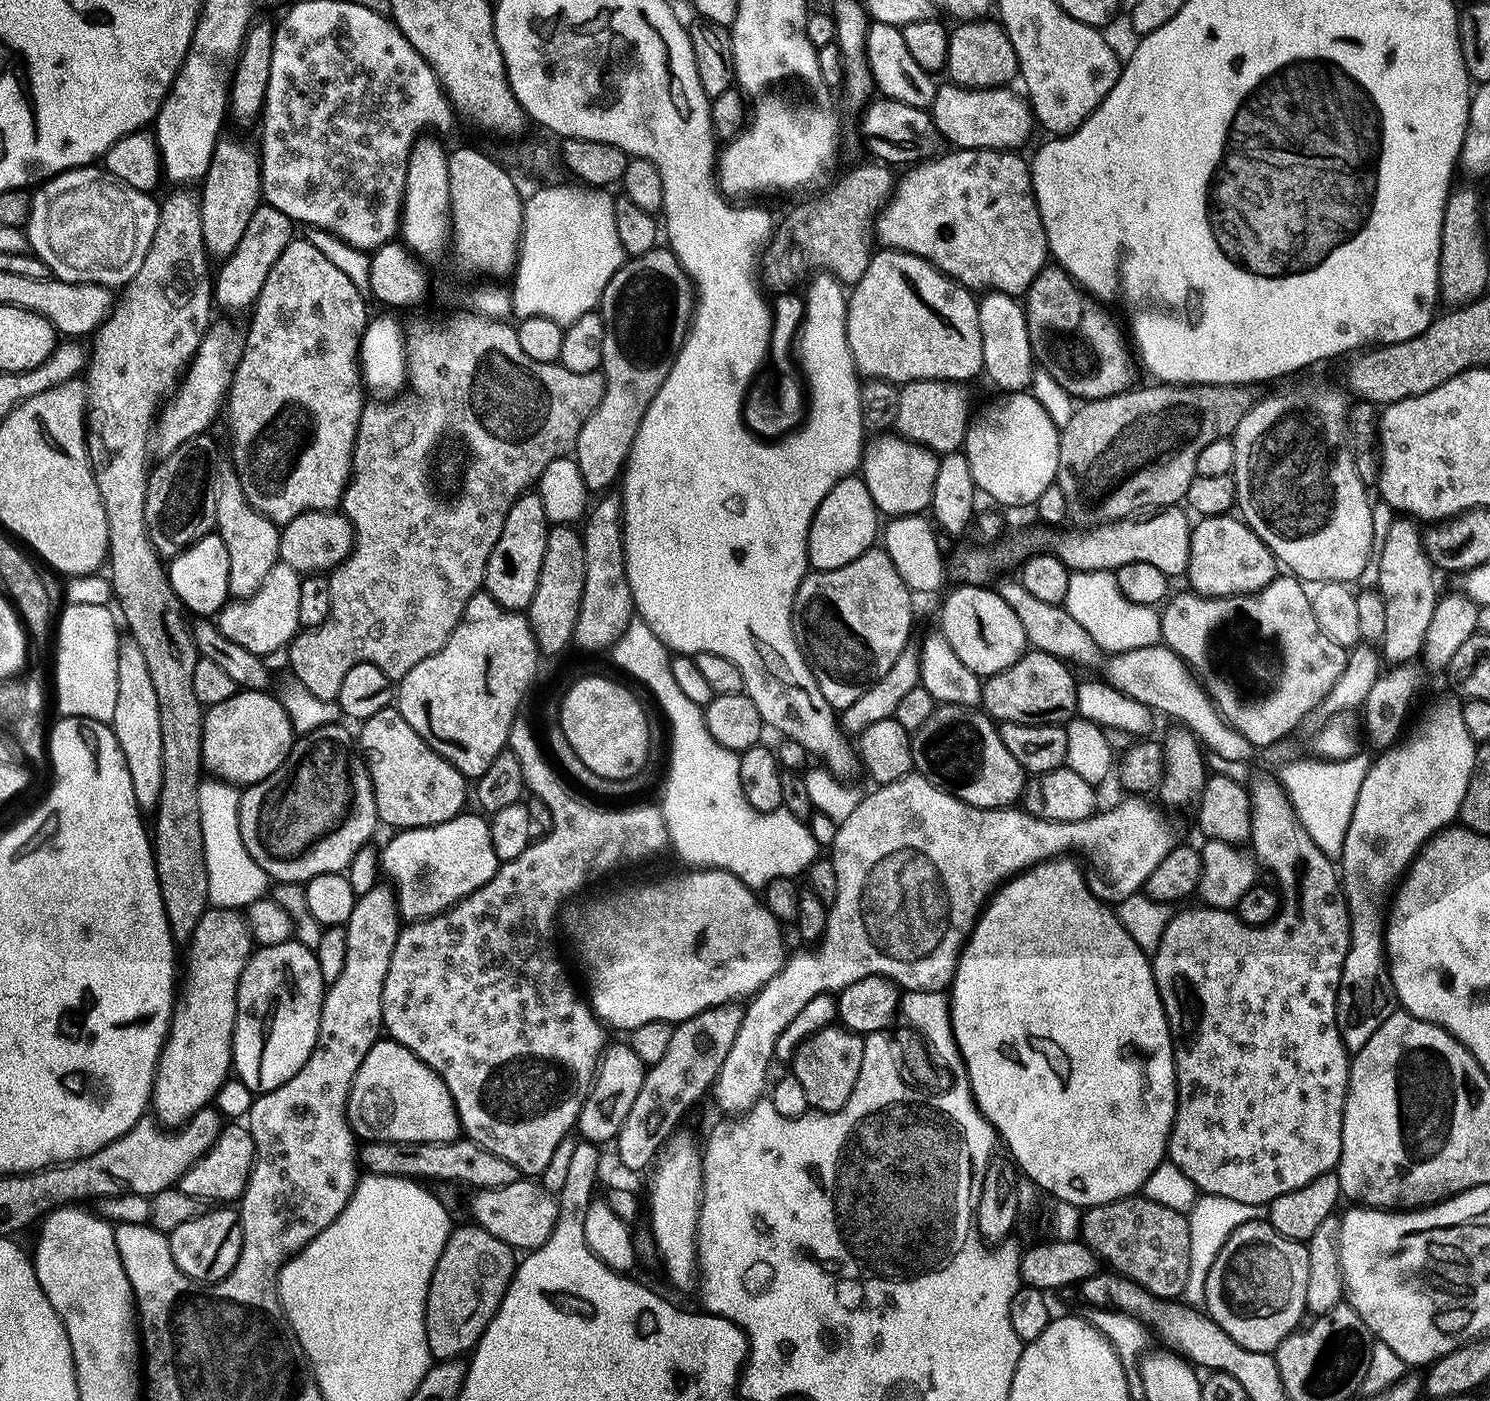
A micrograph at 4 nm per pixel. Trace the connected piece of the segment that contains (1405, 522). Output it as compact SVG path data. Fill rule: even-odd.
M1409 517L1393 519L1385 529L1386 536L1376 556L1376 591L1384 602L1386 617L1380 654L1390 666L1411 663L1423 651L1426 630L1429 629L1438 599L1434 567L1424 552L1422 534L1416 527L1417 523Z

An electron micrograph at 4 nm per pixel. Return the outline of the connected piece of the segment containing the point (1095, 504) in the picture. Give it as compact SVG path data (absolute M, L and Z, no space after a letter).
M1156 382L1151 386L1153 388L1133 386L1126 392L1119 392L1101 400L1081 403L1079 405L1081 408L1065 424L1062 424L1055 487L1062 490L1068 507L1067 519L1073 520L1076 523L1073 525L1077 529L1094 528L1097 524L1113 524L1116 520L1125 520L1127 516L1134 516L1145 510L1179 505L1184 499L1186 490L1190 490L1190 482L1196 477L1198 454L1202 454L1202 449L1210 446L1210 442L1229 439L1236 431L1238 422L1242 422L1242 418L1252 409L1254 403L1253 389L1242 384L1162 384Z

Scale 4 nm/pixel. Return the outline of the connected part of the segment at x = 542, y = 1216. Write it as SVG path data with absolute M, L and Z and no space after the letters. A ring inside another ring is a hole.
M521 1178L504 1187L479 1189L473 1194L468 1202L469 1215L473 1216L471 1219L513 1249L540 1248L556 1225L559 1201L535 1179Z

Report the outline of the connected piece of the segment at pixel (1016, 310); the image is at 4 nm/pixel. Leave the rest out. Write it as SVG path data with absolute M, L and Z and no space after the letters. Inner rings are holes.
M985 291L979 297L978 322L982 326L983 375L989 376L1005 393L1022 392L1029 387L1034 357L1021 301L1005 292Z

